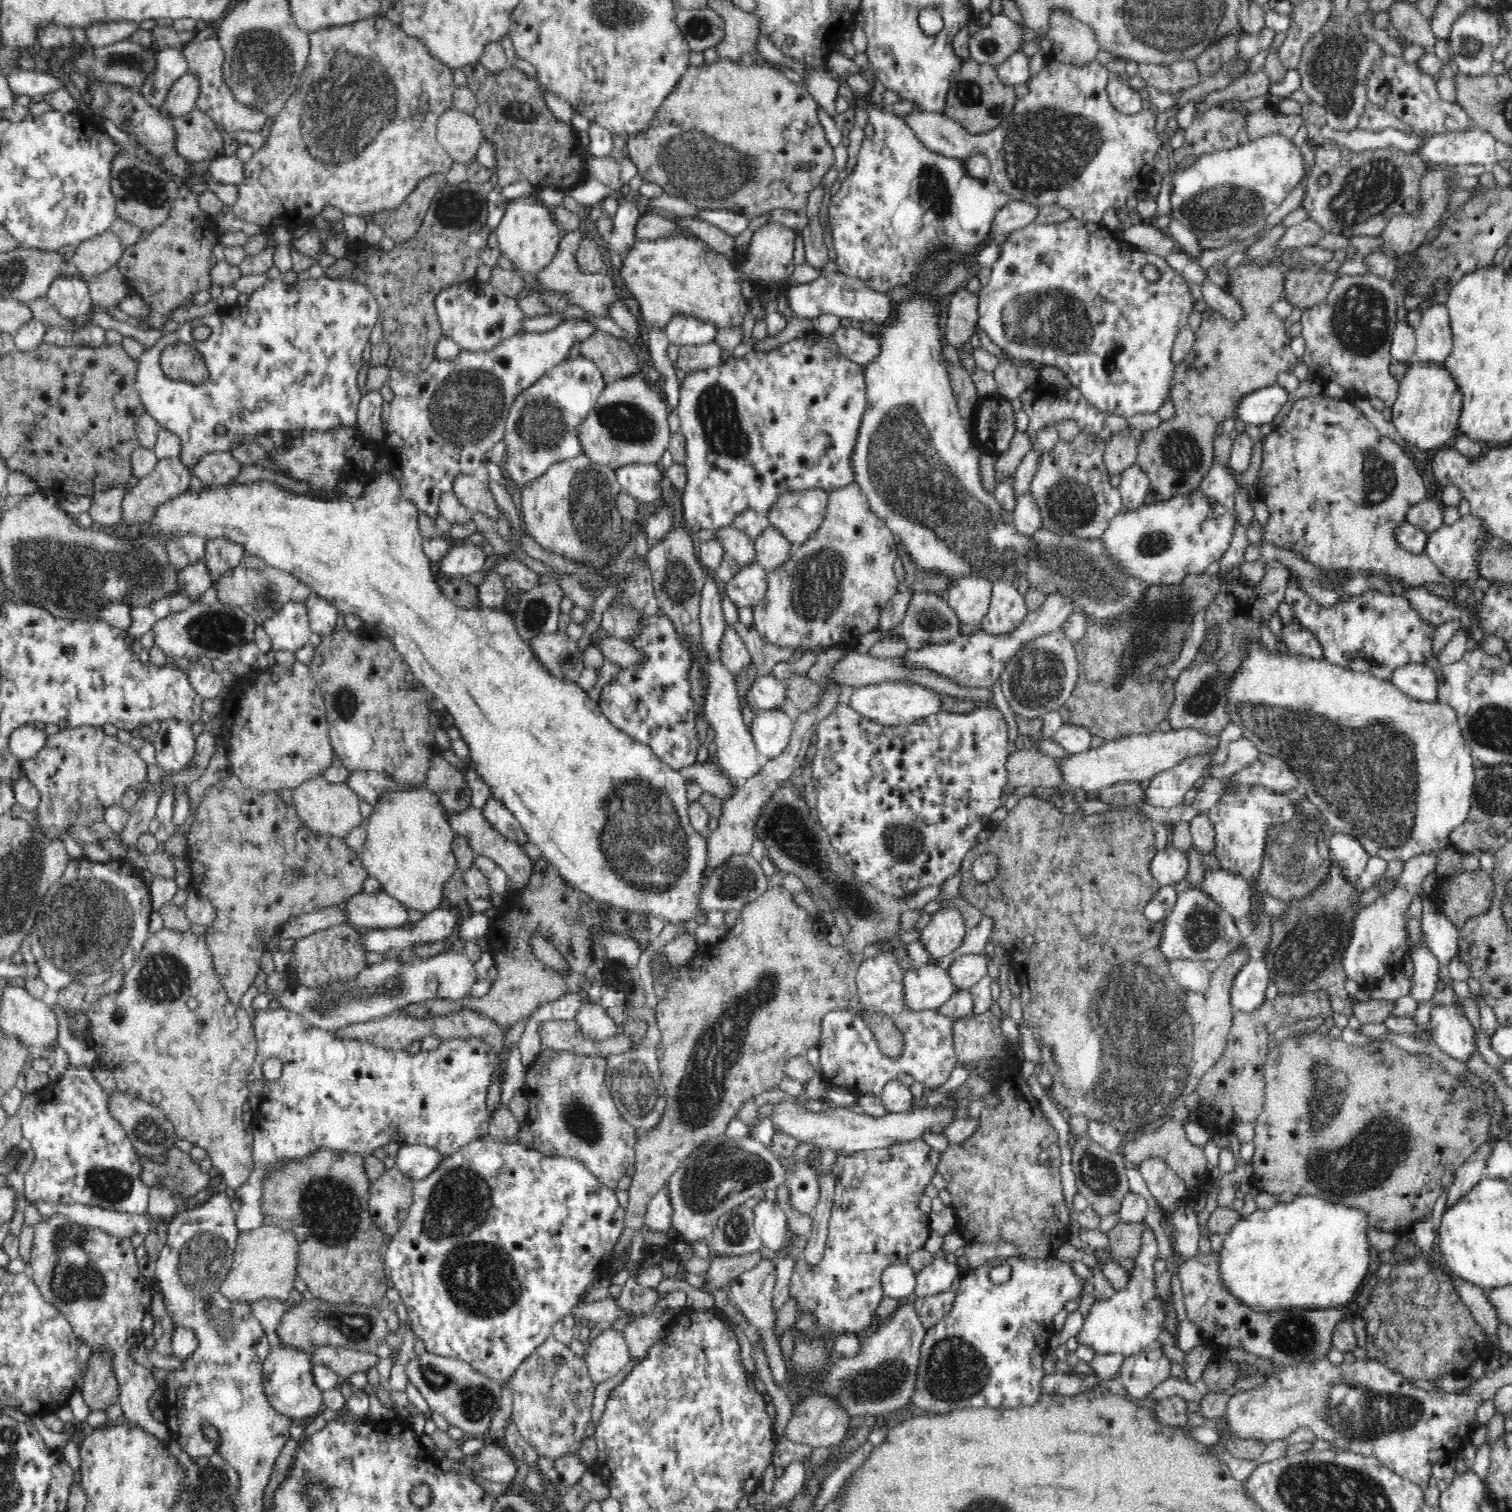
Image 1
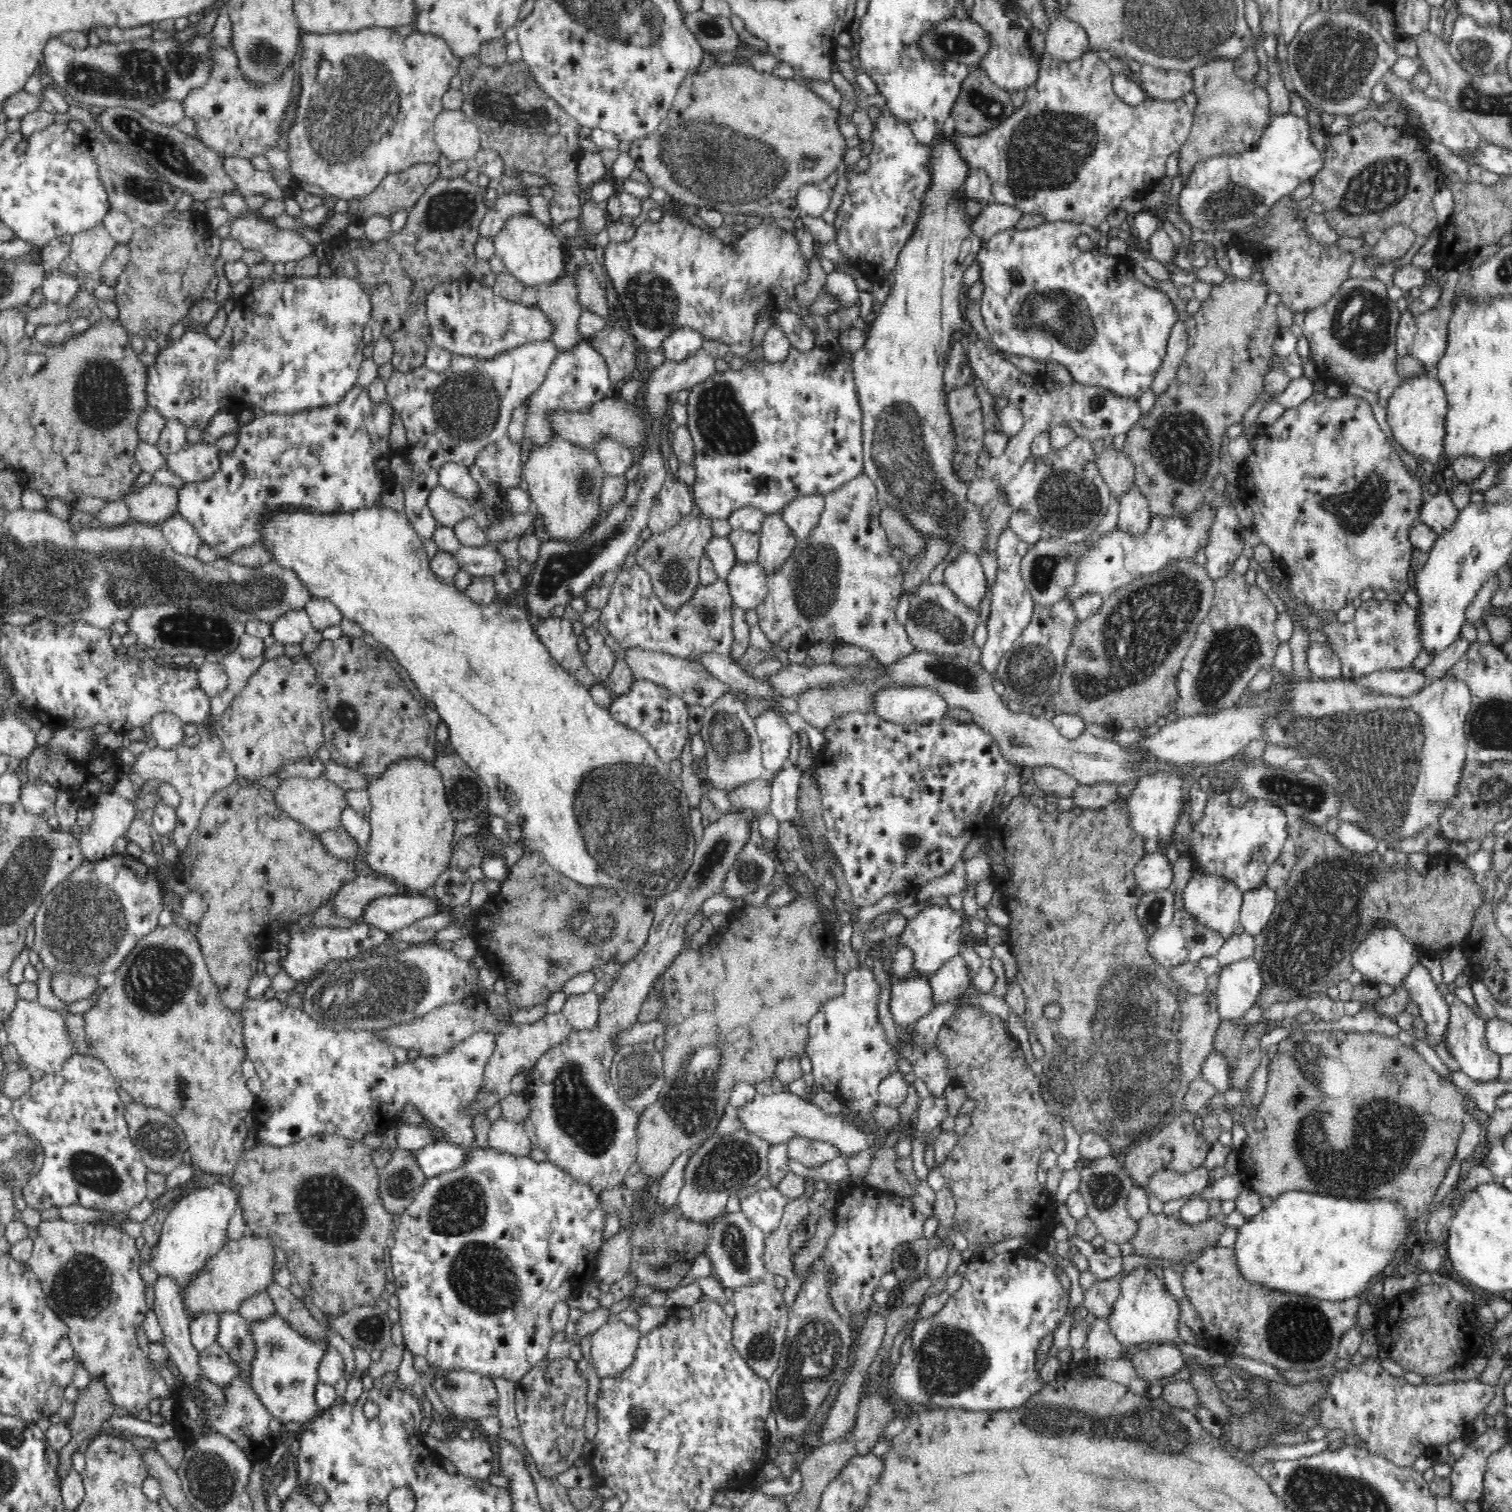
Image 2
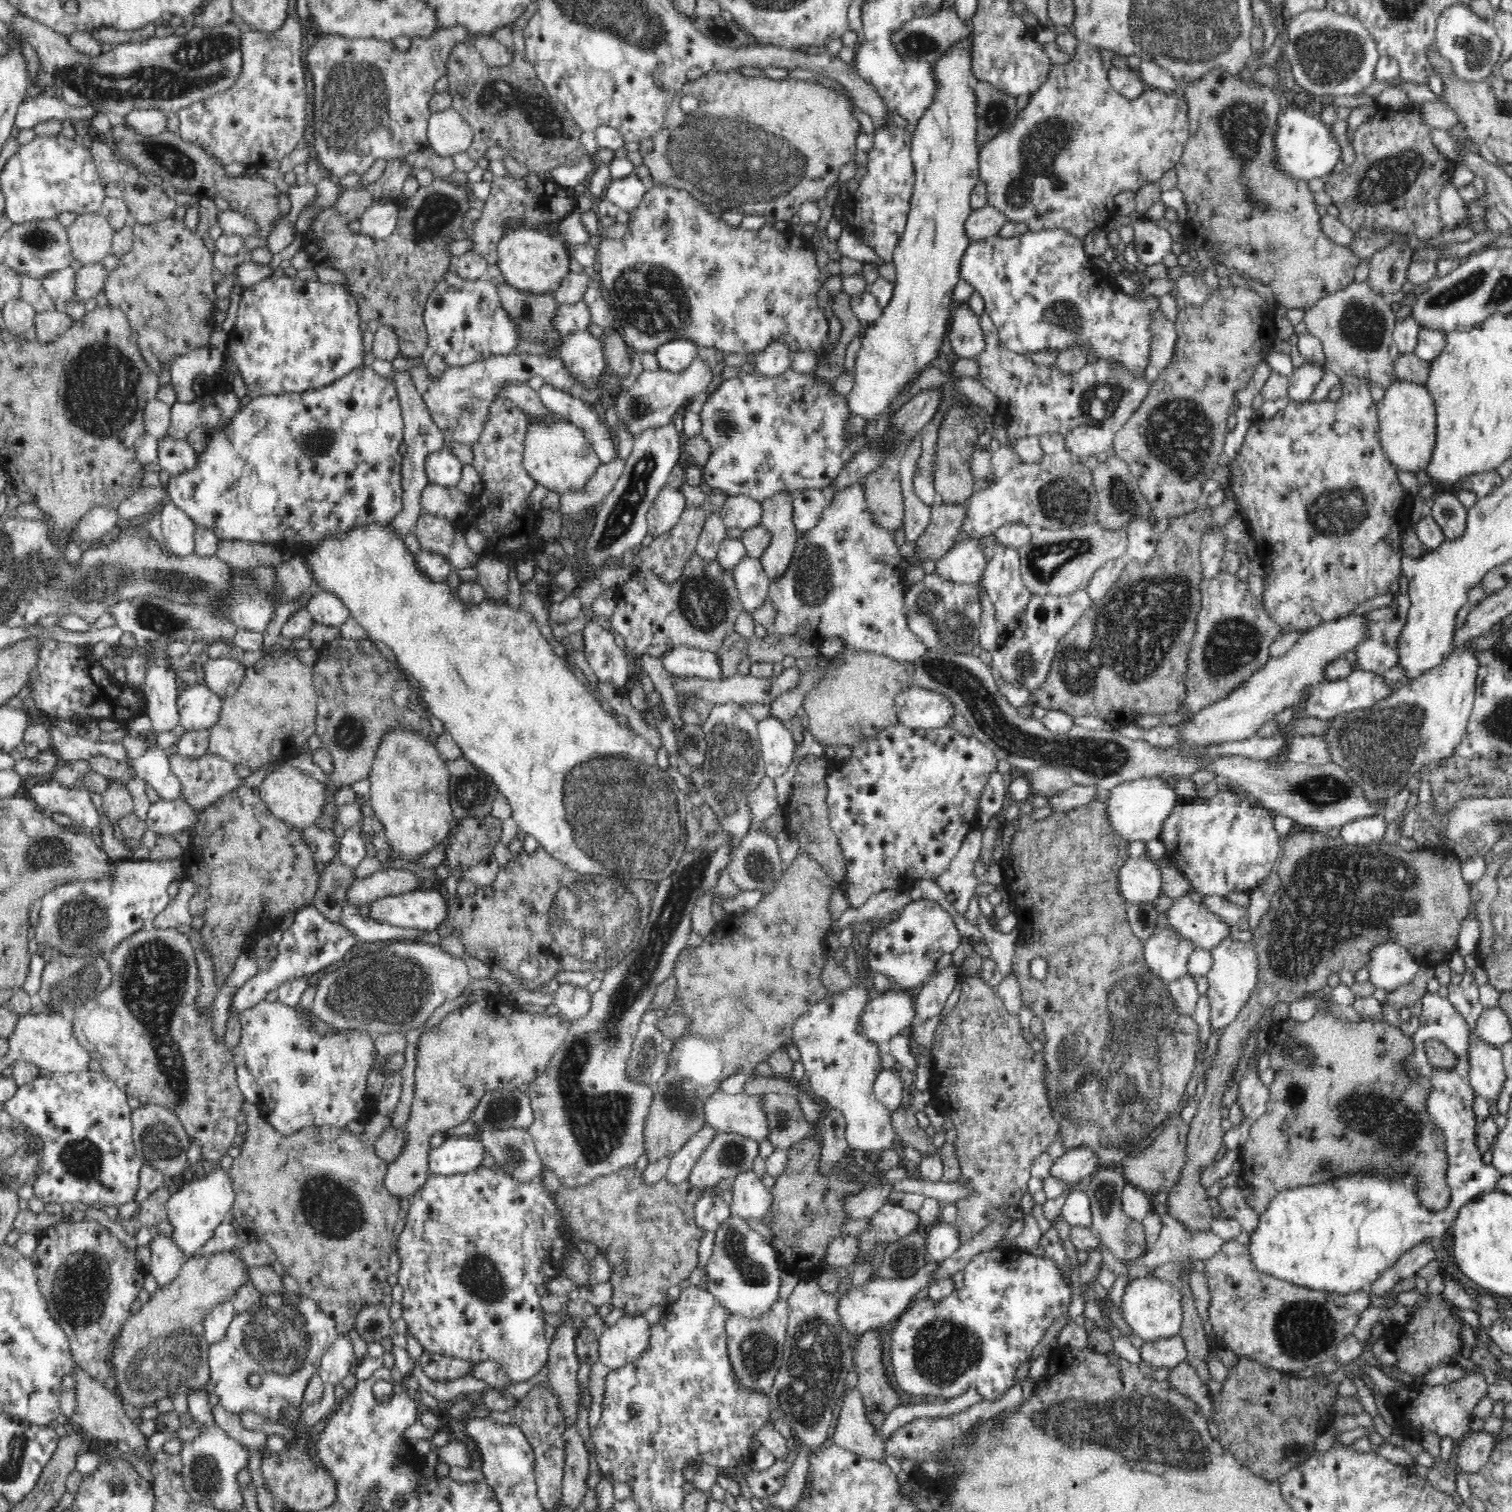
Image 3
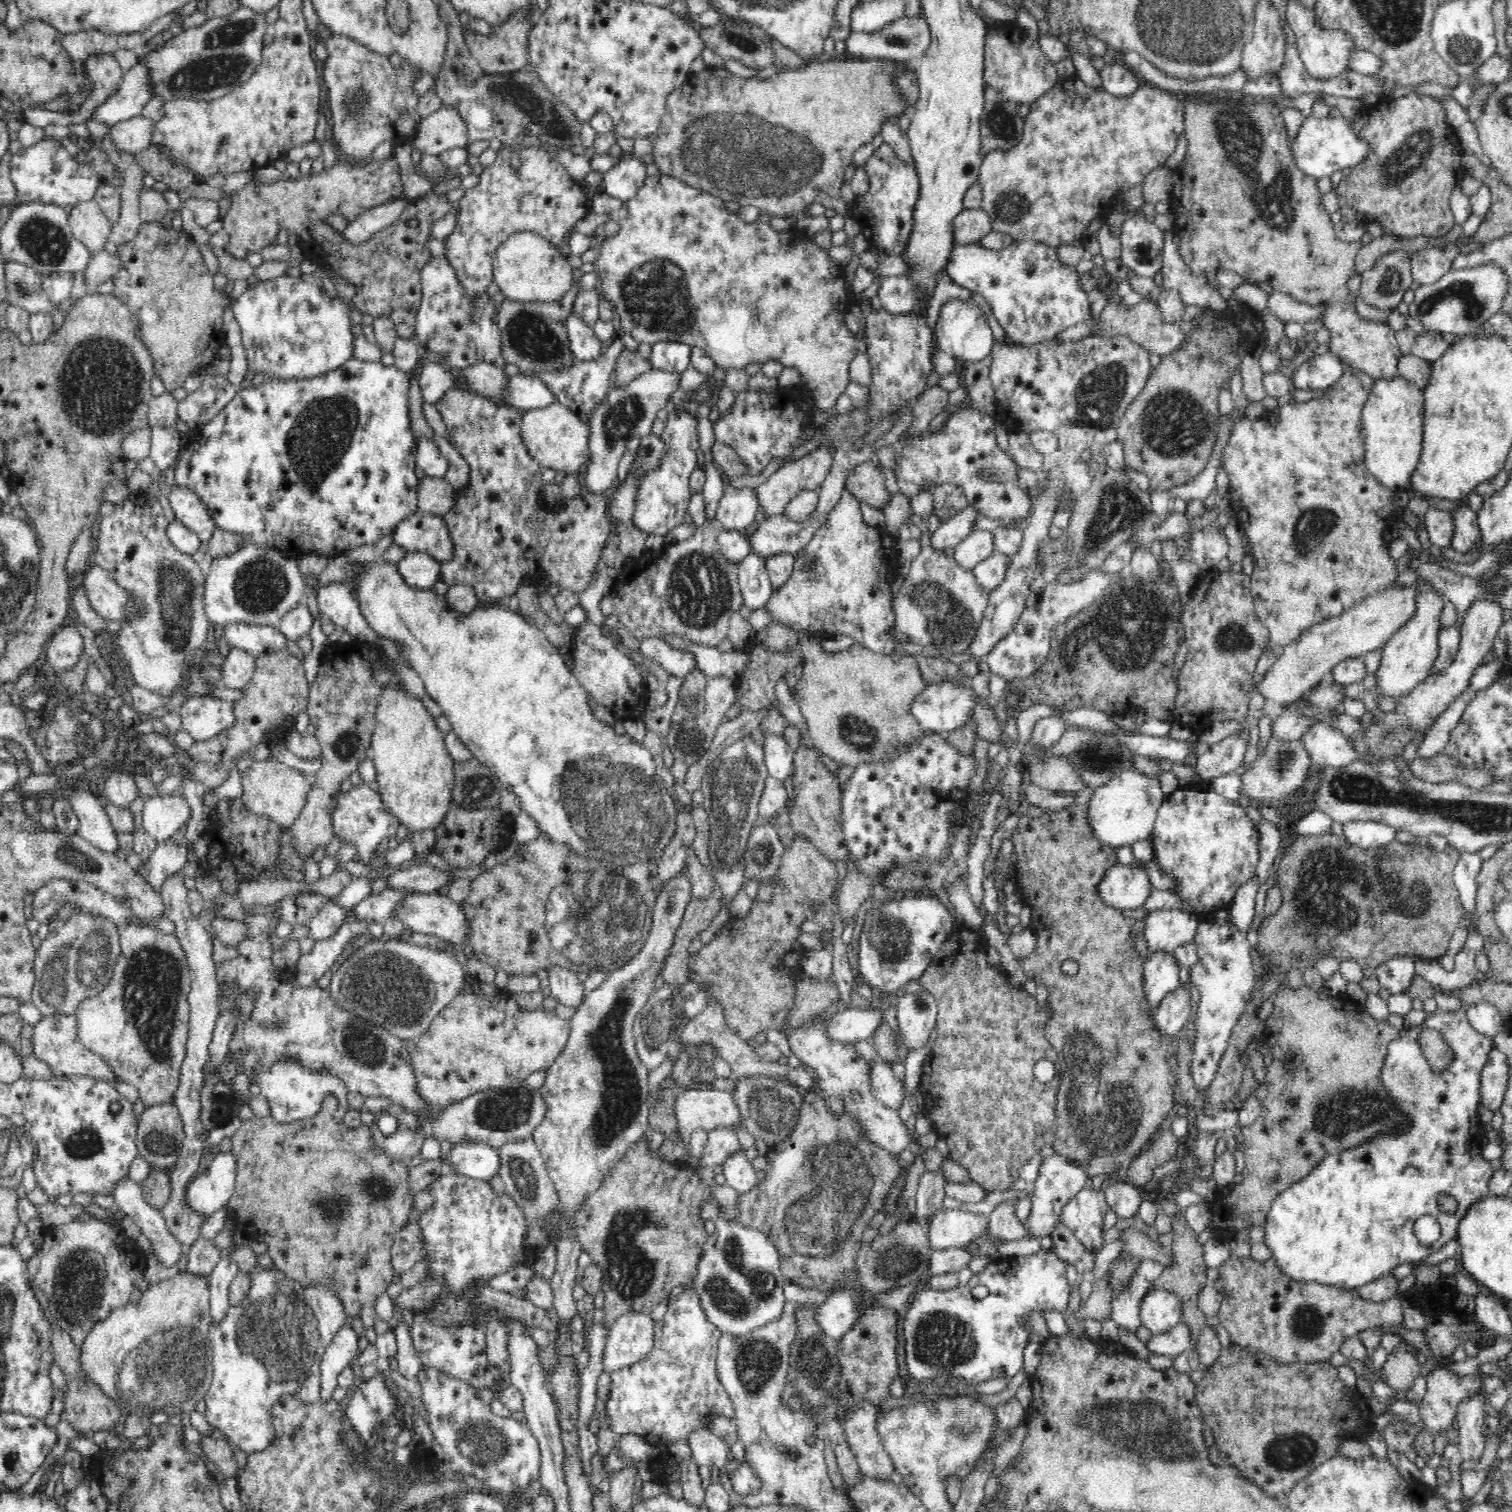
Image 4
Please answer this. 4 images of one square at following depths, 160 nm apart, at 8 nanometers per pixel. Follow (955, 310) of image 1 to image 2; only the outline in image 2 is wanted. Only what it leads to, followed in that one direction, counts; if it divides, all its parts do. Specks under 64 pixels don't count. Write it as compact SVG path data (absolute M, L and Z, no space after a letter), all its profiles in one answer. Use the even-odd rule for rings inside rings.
M960 337L958 341L952 344L945 361L944 378L942 378L944 388L942 391L943 394L947 395L958 388L969 385L973 378L965 343Z

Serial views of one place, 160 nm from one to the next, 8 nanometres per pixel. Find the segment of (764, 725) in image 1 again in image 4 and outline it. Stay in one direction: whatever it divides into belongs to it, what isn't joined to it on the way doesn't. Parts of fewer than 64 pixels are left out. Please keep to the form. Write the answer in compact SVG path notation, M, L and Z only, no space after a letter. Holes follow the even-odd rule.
M767 735L763 748L769 777L782 781L793 780L795 773L792 767L795 753L788 746L784 736Z

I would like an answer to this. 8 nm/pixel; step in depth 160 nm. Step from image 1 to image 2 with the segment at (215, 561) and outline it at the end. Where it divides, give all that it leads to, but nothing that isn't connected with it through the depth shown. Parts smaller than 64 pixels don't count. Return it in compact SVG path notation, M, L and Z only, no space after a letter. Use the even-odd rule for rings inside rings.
M356 383L350 390L346 391L342 398L332 404L318 405L292 413L257 410L252 422L240 426L234 450L218 453L219 467L216 472L213 472L204 480L182 484L177 488L177 510L179 514L198 531L202 541L216 547L218 556L226 558L237 549L254 544L254 542L264 543L265 536L262 535L262 528L265 528L266 524L273 517L280 515L281 512L306 512L308 515L329 516L346 515L350 512L360 511L362 508L384 508L382 496L391 489L394 476L390 464L397 454L390 445L390 434L392 434L390 428L394 426L394 420L396 420L396 416L394 416L395 408L387 399L374 401L368 390L369 388Z

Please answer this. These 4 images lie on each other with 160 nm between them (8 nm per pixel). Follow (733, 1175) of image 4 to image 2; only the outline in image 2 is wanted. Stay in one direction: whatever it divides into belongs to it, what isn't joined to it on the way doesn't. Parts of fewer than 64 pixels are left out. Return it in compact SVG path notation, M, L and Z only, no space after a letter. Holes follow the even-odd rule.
M773 1189L748 1194L740 1200L740 1212L764 1234L778 1229L789 1199Z

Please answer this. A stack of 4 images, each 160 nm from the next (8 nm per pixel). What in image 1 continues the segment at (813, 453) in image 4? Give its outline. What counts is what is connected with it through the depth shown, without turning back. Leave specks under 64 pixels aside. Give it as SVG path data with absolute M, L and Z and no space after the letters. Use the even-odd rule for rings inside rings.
M770 524L755 538L756 561L767 570L775 569L788 558L791 545L782 531Z

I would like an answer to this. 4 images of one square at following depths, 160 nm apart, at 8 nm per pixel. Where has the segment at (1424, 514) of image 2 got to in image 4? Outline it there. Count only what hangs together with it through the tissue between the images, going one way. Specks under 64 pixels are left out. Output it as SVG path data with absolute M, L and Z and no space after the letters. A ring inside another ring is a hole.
M1462 506L1453 510L1452 514L1455 516L1456 534L1452 538L1451 547L1462 554L1478 549L1482 543L1482 529L1477 512Z

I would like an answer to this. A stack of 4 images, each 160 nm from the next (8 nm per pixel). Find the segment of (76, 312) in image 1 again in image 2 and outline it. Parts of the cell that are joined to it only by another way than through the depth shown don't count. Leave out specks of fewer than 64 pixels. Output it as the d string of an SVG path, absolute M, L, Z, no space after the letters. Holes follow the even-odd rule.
M66 269L52 270L45 274L39 292L49 304L67 305L74 298L78 288L79 282L76 275Z

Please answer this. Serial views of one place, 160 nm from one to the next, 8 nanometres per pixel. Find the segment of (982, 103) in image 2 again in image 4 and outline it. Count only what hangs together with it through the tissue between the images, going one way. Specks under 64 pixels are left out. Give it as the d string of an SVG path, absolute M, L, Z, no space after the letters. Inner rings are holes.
M985 87L985 107L979 122L982 155L1010 150L1022 142L1025 118L1018 115L1019 104L1006 100L995 88Z

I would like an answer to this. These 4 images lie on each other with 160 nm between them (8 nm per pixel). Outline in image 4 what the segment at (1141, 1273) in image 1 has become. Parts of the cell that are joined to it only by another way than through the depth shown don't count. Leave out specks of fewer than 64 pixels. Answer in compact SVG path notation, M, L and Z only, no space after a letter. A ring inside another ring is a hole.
M1164 1289L1149 1290L1140 1304L1140 1316L1142 1325L1149 1329L1152 1335L1169 1332L1175 1324L1182 1321L1182 1301L1181 1297L1172 1291Z

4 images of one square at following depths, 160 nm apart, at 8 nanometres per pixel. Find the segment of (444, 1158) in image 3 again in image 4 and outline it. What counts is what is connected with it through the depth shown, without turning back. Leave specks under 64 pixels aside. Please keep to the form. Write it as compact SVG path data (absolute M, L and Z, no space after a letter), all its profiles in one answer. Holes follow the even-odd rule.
M484 1143L452 1145L447 1162L457 1174L484 1182L490 1182L500 1174L500 1151Z

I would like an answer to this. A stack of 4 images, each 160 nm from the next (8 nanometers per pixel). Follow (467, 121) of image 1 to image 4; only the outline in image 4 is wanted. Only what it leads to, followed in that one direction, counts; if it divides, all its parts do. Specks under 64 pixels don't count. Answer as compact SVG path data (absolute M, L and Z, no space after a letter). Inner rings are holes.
M444 104L421 119L409 140L422 153L434 156L449 148L467 148L470 144L465 120L457 110Z

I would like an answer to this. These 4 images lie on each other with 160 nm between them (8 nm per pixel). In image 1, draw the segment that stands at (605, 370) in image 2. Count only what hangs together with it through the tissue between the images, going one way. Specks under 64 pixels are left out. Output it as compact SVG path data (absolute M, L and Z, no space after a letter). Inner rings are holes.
M580 354L577 357L566 357L560 364L542 376L531 388L518 394L506 420L506 459L503 460L502 469L506 471L506 479L522 490L528 479L541 475L552 463L582 454L575 428L583 418L595 408L600 393L604 391L606 383L598 365L592 359Z

